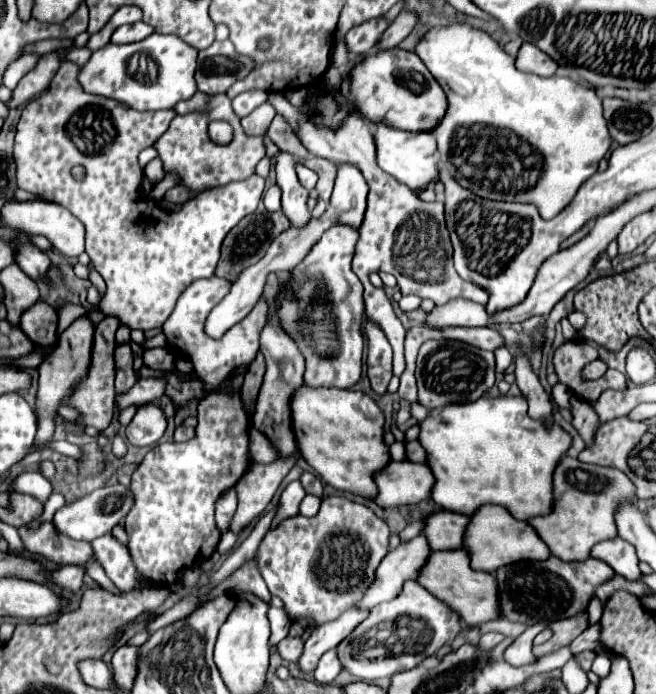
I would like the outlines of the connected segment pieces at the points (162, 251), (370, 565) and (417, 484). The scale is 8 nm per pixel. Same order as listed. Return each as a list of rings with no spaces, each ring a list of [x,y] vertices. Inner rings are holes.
[[[62,61],[56,77],[52,79],[48,91],[40,93],[38,97],[34,97],[32,101],[28,101],[22,109],[22,115],[20,115],[20,121],[16,125],[16,139],[14,139],[14,159],[16,159],[16,183],[18,183],[18,189],[24,189],[28,193],[34,193],[38,195],[40,199],[46,199],[46,201],[52,201],[52,203],[60,203],[62,207],[66,207],[74,217],[78,217],[84,227],[86,227],[86,253],[90,255],[92,259],[92,265],[94,269],[102,275],[102,279],[106,281],[106,297],[100,301],[100,309],[104,311],[104,315],[110,315],[110,317],[118,317],[120,323],[124,323],[126,327],[130,329],[142,329],[142,331],[148,331],[148,329],[154,329],[154,327],[162,327],[164,321],[168,319],[168,315],[172,313],[178,297],[182,295],[182,291],[196,279],[200,277],[210,277],[216,269],[216,263],[220,259],[220,245],[222,245],[222,239],[226,237],[226,233],[232,229],[234,223],[228,223],[226,221],[226,213],[220,213],[220,207],[216,205],[198,205],[198,207],[182,207],[178,213],[166,213],[162,207],[158,205],[152,205],[148,201],[148,197],[142,193],[140,189],[140,183],[142,183],[142,177],[144,177],[144,169],[138,165],[138,153],[146,147],[150,147],[150,139],[159,139],[169,127],[172,117],[176,115],[172,109],[158,110],[158,111],[136,111],[124,103],[118,103],[114,99],[106,99],[106,97],[98,97],[98,95],[88,95],[82,91],[82,87],[78,85],[78,65],[74,63],[66,63]],[[74,167],[84,167],[86,175],[82,181],[76,181],[70,173],[70,169]]]
[[[326,497],[322,499],[318,515],[296,515],[270,529],[256,551],[256,567],[264,577],[270,593],[284,601],[288,615],[312,617],[316,625],[322,625],[338,619],[344,611],[348,611],[350,607],[354,607],[354,603],[362,599],[362,595],[374,581],[376,567],[388,553],[388,539],[388,525],[382,519],[378,519],[372,509],[344,497]]]
[[[390,461],[384,471],[374,475],[378,495],[372,499],[380,507],[412,505],[430,497],[434,475],[426,463]]]

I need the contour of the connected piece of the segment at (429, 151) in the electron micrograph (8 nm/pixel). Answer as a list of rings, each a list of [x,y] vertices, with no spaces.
[[[376,123],[372,135],[376,137],[376,163],[386,173],[390,173],[394,179],[408,185],[410,189],[418,189],[422,185],[436,183],[436,179],[438,179],[438,149],[436,149],[436,137],[432,133],[400,131],[396,127],[382,127],[380,123]]]

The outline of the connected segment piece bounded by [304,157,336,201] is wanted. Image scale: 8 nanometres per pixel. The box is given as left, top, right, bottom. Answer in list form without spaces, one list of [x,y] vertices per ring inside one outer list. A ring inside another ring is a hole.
[[[310,157],[304,161],[304,165],[312,171],[316,171],[316,175],[318,175],[316,191],[320,193],[320,199],[328,201],[332,187],[334,187],[334,179],[336,179],[336,165],[332,161],[320,159],[320,157]]]

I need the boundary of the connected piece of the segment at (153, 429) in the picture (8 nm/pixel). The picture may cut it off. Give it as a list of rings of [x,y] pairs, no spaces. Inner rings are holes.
[[[148,403],[138,407],[134,419],[126,427],[128,443],[136,447],[154,445],[166,431],[166,417],[156,403]]]

